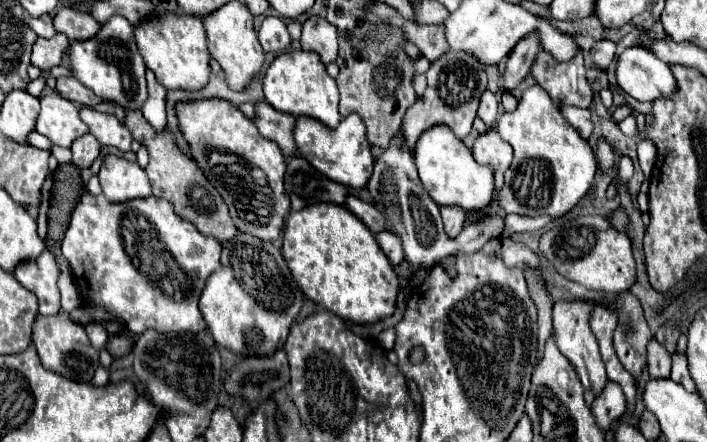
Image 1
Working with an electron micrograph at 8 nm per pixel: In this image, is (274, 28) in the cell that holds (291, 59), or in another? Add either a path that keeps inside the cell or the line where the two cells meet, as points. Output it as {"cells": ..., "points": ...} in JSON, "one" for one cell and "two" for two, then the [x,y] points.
{"cells":"two","points":[[278,54],[285,52],[286,50],[289,50],[293,47]]}

